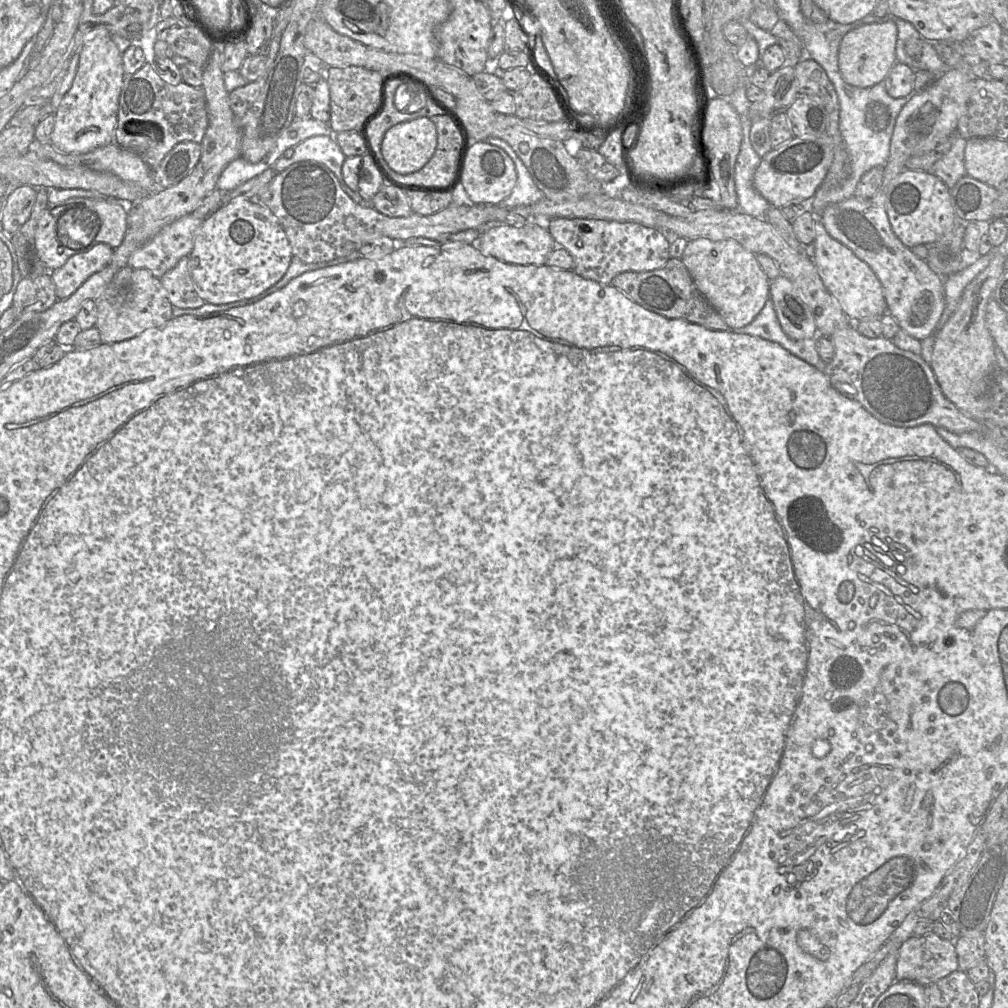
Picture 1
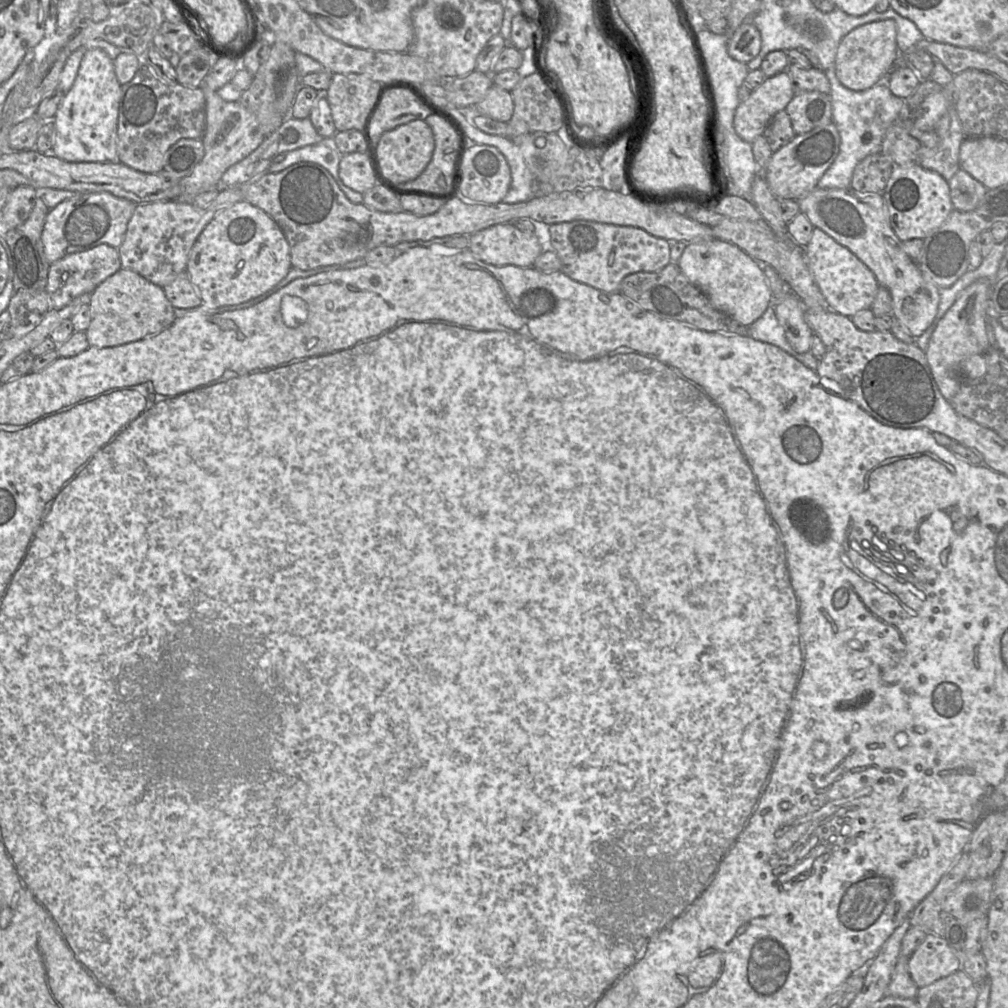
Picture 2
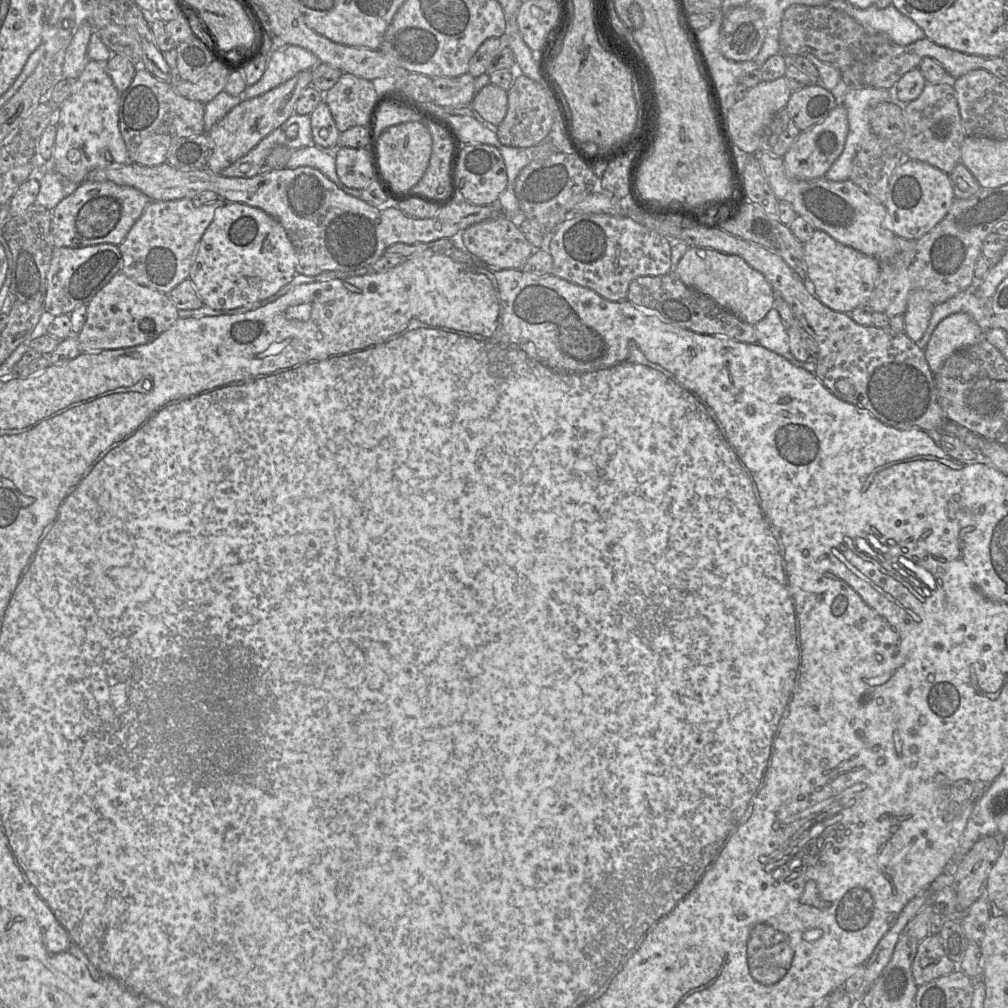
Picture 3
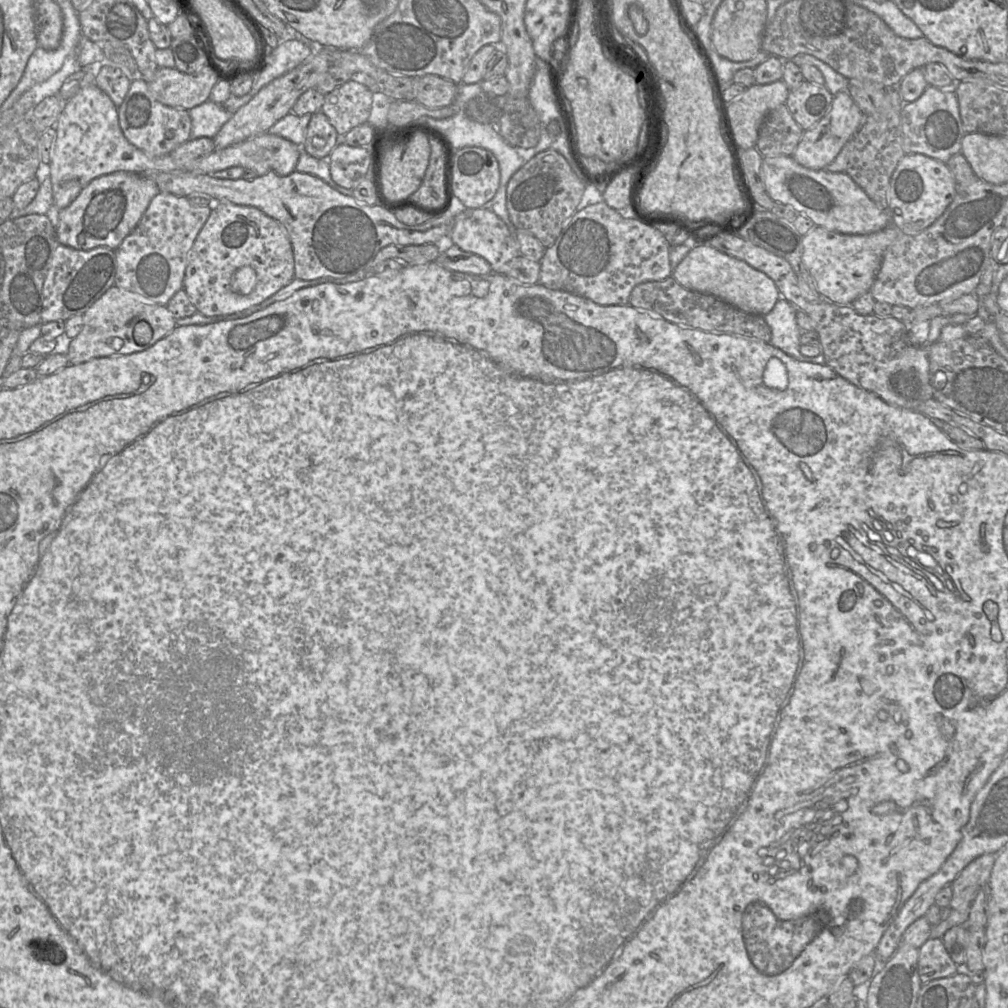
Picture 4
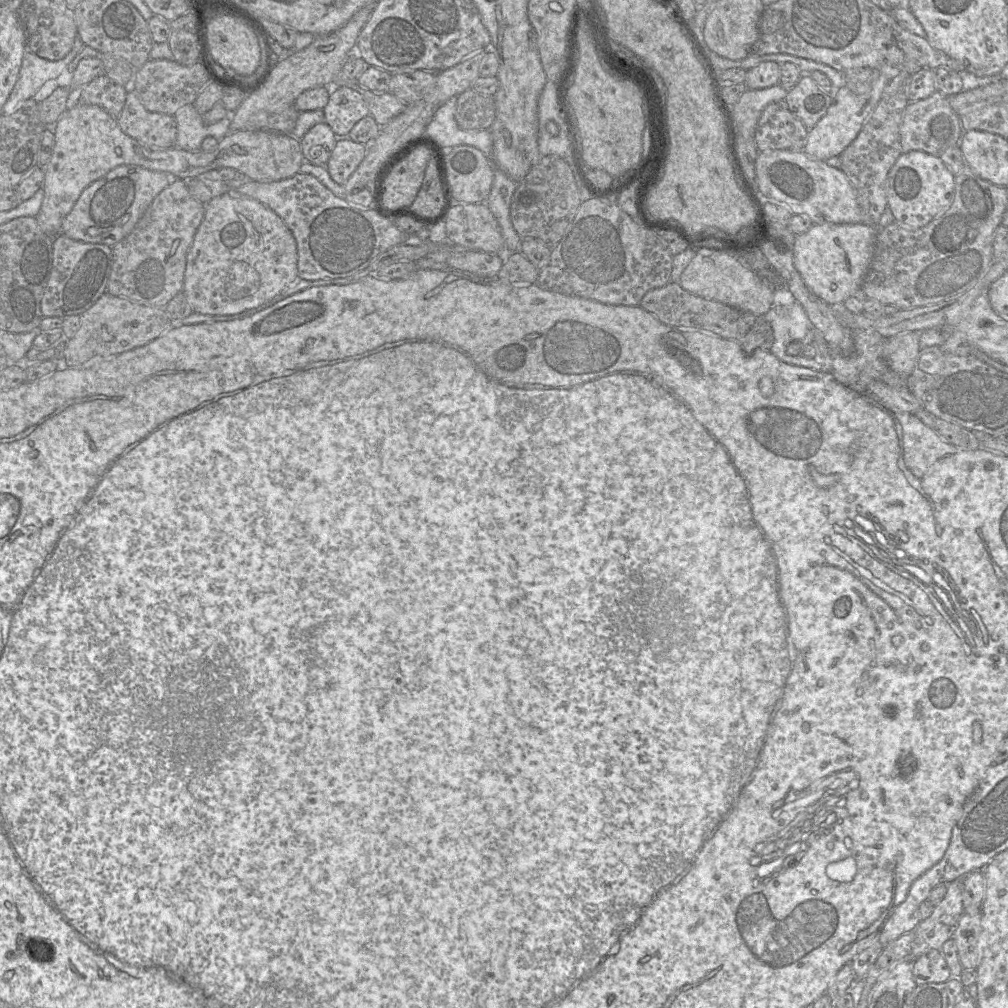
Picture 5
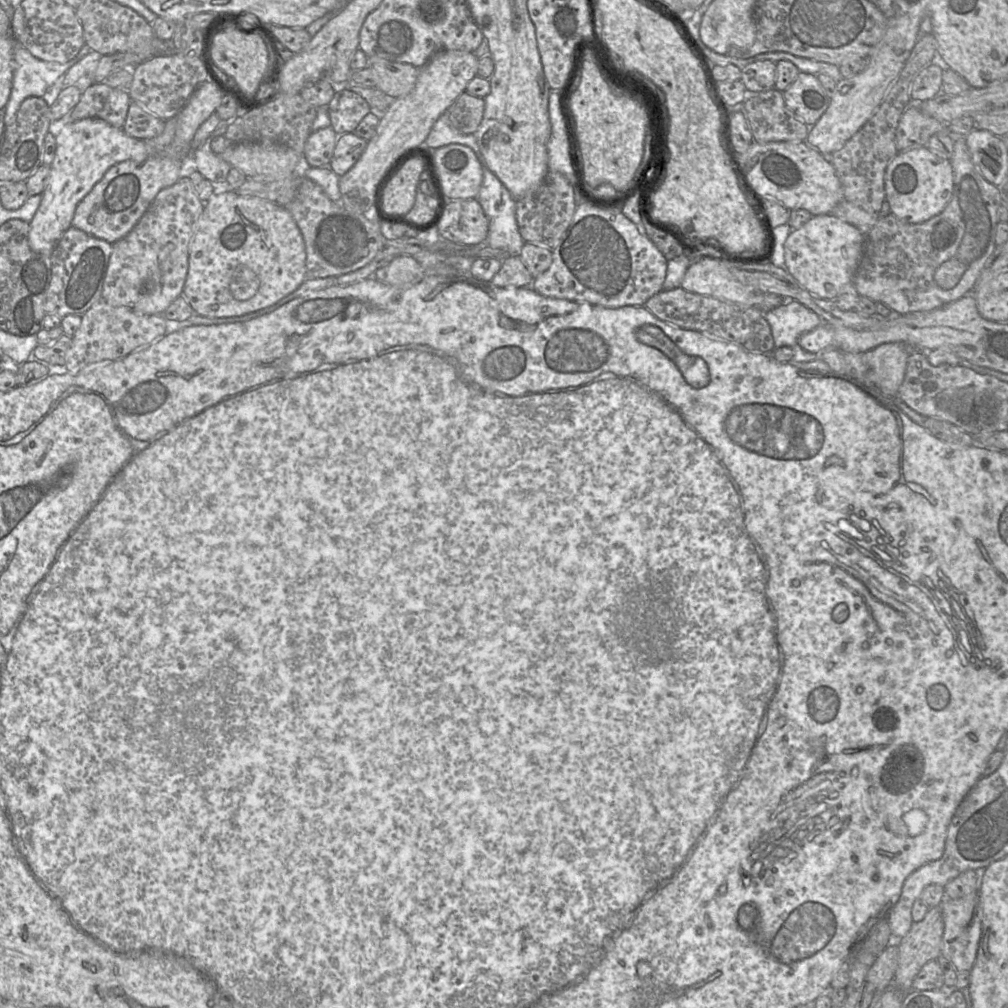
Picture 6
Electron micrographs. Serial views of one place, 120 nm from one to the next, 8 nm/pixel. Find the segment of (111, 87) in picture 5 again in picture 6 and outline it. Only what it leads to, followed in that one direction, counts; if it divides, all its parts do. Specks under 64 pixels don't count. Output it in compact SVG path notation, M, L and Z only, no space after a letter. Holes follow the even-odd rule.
M102 82L93 83L82 92L78 104L65 117L68 122L99 118L117 129L122 129L131 102L128 91L111 88Z

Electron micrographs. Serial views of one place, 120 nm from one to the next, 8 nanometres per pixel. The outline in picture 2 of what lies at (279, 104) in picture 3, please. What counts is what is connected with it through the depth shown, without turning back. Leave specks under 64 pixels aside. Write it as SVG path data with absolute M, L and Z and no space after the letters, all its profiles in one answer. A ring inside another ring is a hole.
M201 86L206 100L206 128L202 137L204 157L189 176L179 181L178 201L192 204L198 195L220 187L223 174L228 168L250 155L264 139L277 130L283 117L277 112L251 112L237 102L223 100L215 90Z

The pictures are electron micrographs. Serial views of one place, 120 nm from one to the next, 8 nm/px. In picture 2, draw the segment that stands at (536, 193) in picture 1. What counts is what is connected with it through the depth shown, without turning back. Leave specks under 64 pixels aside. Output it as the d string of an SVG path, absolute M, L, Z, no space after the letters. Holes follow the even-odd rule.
M450 106L441 107L449 112L453 120L465 131L471 143L496 147L506 158L511 170L511 184L502 202L514 204L533 198L533 174L526 165L521 150L511 138L484 133L475 127L463 113Z

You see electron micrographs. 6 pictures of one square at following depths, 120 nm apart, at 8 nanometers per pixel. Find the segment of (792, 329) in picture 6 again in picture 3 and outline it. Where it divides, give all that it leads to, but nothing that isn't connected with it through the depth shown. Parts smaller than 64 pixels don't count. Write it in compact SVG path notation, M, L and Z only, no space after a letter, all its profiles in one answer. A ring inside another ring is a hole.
M772 307L767 315L753 325L757 336L757 344L782 356L795 366L815 372L816 361L800 361L790 351L787 326L784 324L778 311Z

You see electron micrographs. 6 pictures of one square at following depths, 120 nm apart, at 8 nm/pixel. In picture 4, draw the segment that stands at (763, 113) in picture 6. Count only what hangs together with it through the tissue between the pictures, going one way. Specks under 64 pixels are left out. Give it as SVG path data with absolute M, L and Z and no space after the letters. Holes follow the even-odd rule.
M782 104L766 115L756 149L762 157L792 156L803 132L786 104Z

